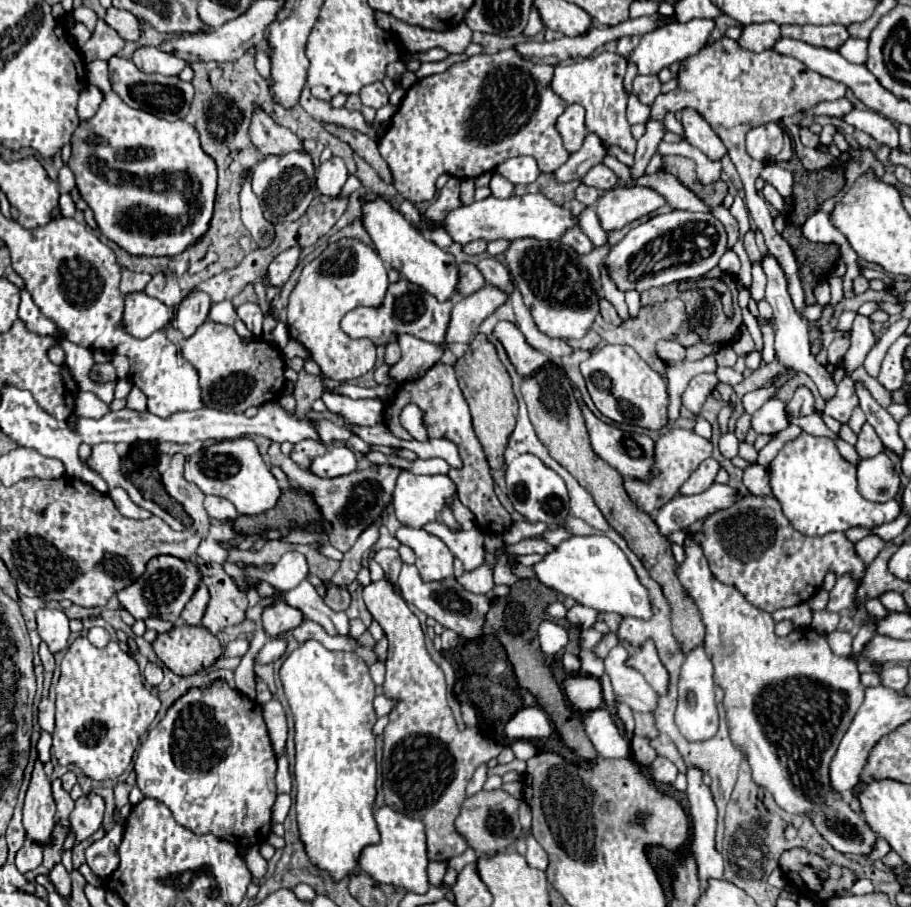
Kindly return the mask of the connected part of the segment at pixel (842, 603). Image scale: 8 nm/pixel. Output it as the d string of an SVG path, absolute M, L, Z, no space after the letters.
M848 574L842 576L842 578L838 578L836 584L834 584L834 588L830 590L830 600L828 600L826 610L828 612L840 612L840 610L850 608L852 600L854 600L856 586L858 586L858 580L854 580Z

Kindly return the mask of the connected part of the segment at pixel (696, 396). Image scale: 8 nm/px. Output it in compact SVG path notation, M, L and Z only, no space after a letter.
M714 372L712 374L698 374L698 376L694 376L690 380L688 388L682 394L682 406L698 416L702 406L704 406L704 402L706 402L706 398L716 388L716 384L718 384L718 378L716 378Z

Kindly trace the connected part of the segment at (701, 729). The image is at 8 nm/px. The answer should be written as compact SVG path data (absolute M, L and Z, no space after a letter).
M702 644L686 654L686 662L682 664L680 680L678 680L678 708L676 708L676 724L680 732L696 742L712 738L718 730L718 710L714 700L714 680L712 680L712 664L706 656Z

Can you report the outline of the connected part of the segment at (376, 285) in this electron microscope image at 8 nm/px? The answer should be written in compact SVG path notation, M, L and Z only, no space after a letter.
M340 238L304 266L288 304L288 332L290 338L306 346L320 366L322 374L332 380L360 378L374 368L376 346L370 340L352 340L342 332L340 320L356 306L378 306L388 288L386 266L368 244L356 238Z

